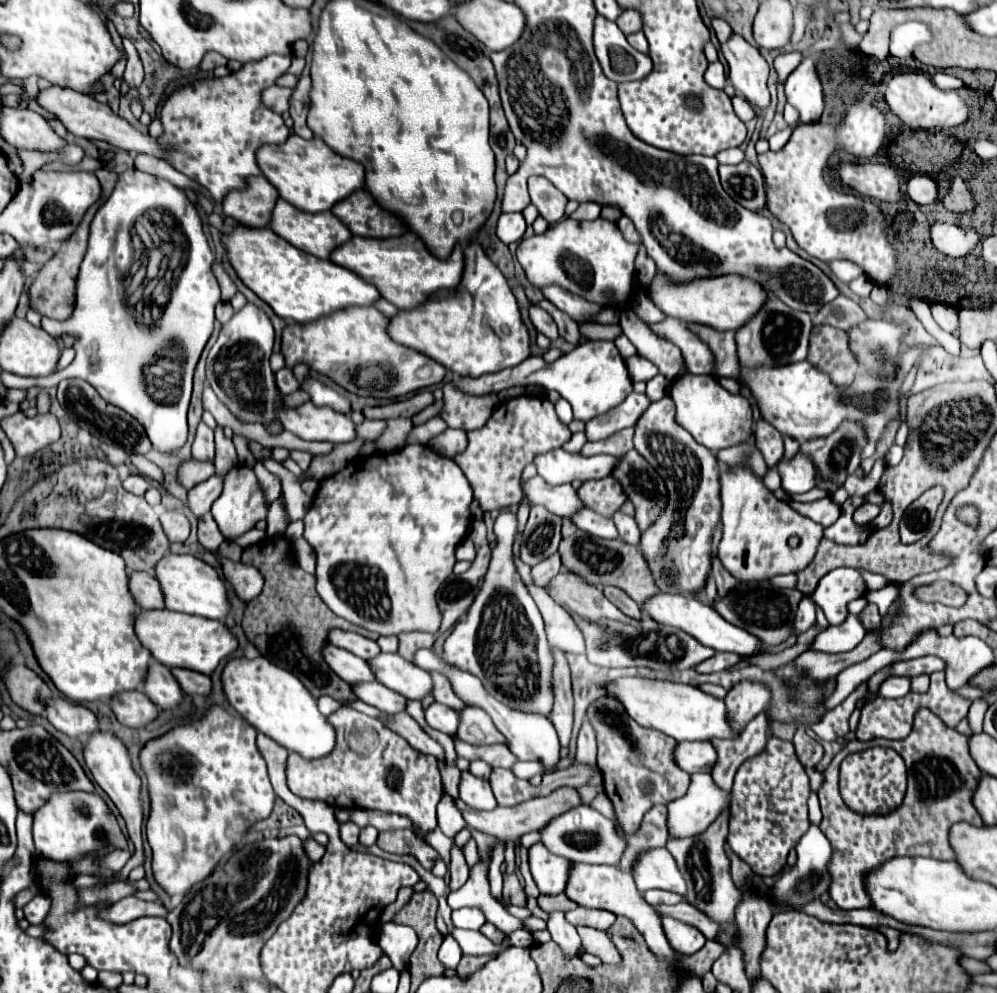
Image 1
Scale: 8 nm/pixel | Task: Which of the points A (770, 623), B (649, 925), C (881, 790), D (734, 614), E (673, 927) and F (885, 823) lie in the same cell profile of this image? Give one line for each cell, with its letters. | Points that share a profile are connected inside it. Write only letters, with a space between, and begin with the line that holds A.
A D
B
C
E
F

